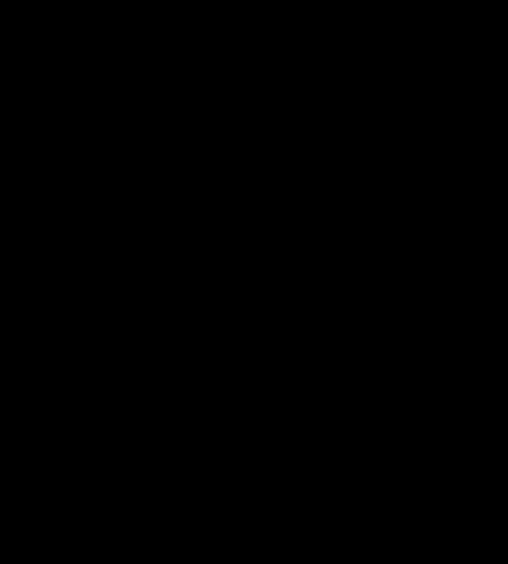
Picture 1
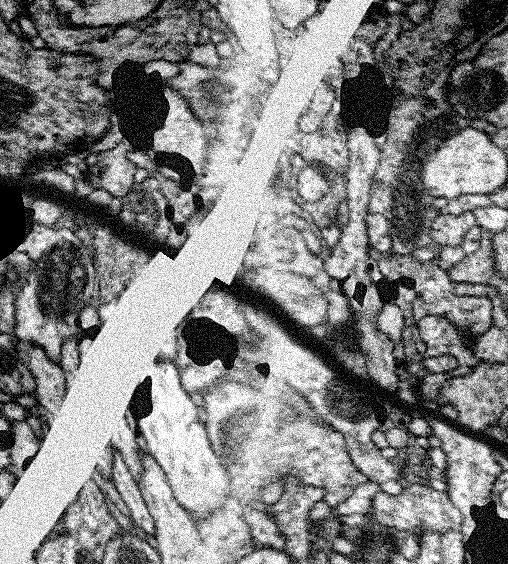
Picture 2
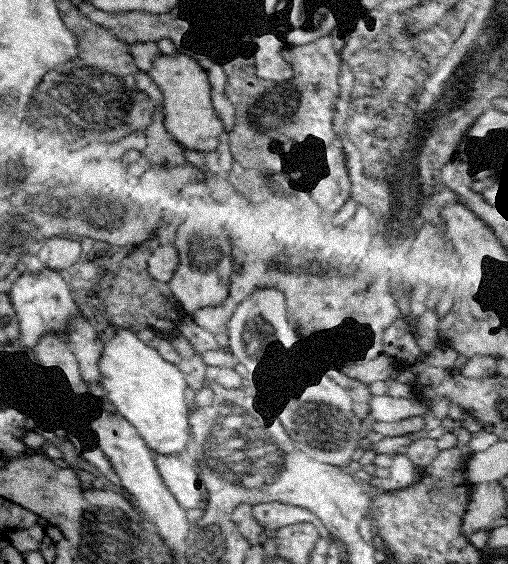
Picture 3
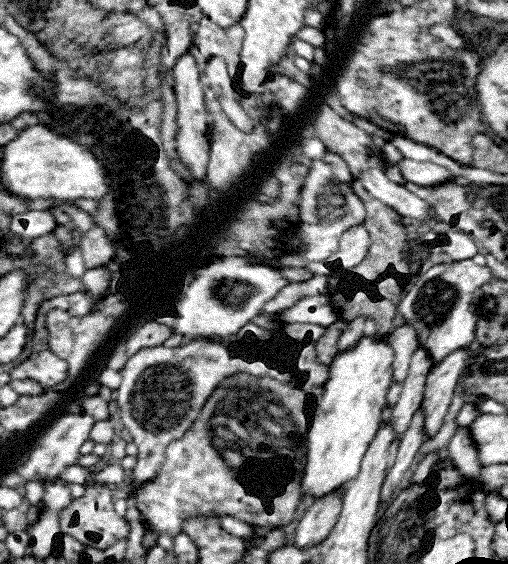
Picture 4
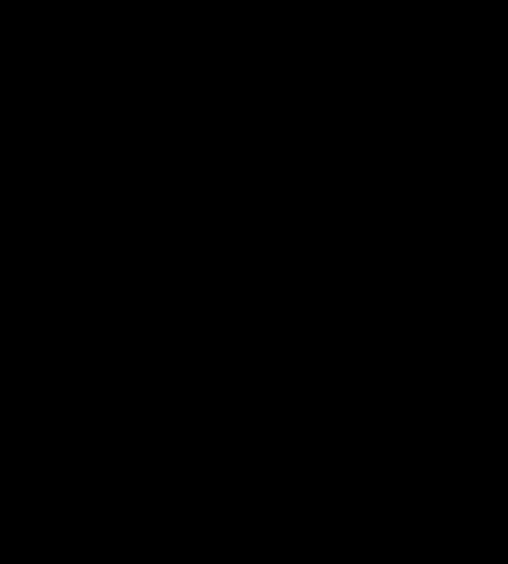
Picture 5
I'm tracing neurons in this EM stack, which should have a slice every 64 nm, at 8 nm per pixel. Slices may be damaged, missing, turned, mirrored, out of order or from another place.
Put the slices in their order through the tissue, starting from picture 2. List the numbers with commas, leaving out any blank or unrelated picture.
2, 4, 3

